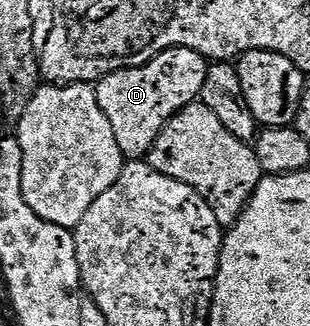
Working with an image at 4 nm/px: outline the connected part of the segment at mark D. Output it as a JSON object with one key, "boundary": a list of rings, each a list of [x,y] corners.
{"boundary":[[[175,47],[154,57],[144,67],[115,71],[95,84],[96,100],[102,113],[106,113],[106,121],[110,121],[110,129],[114,129],[114,141],[118,141],[118,149],[122,149],[125,160],[140,161],[147,157],[164,126],[184,107],[199,100],[209,66],[209,60],[194,49]]]}

